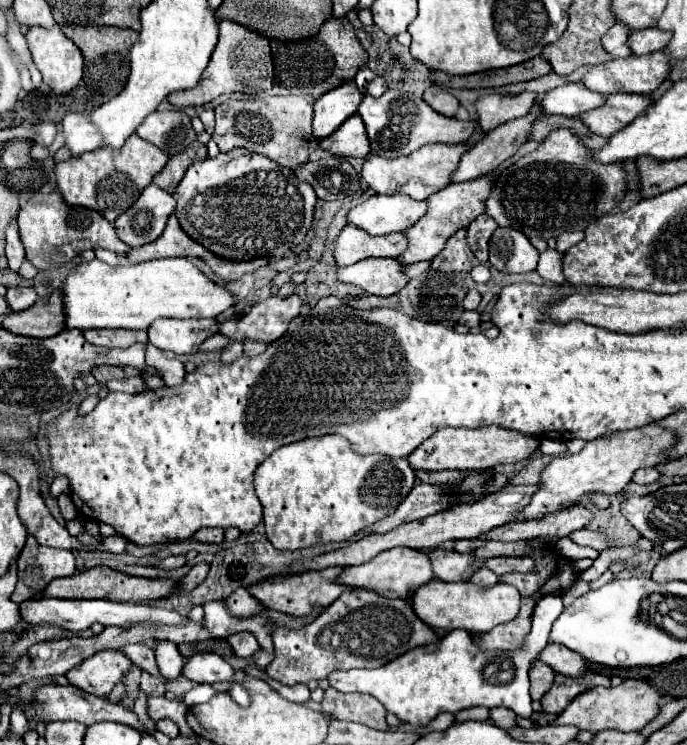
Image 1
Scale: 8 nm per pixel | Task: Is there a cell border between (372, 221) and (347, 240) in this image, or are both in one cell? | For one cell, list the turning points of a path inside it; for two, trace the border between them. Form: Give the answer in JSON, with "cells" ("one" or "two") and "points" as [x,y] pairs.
{"cells":"two","points":[[347,224],[352,224],[354,225],[354,227],[357,227],[358,229],[363,229],[364,231],[366,231],[366,233],[375,236],[404,232]]}

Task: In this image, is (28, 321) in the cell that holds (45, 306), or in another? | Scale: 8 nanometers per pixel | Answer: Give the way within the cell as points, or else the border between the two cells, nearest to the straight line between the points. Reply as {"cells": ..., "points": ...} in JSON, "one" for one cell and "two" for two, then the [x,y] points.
{"cells":"one","points":[[36,311]]}

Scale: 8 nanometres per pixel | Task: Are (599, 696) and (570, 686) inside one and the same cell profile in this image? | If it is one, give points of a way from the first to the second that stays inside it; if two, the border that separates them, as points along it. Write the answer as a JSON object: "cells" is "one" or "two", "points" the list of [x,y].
{"cells":"two","points":[[556,716],[562,713],[580,693],[584,693],[584,691],[597,686],[611,687]]}

